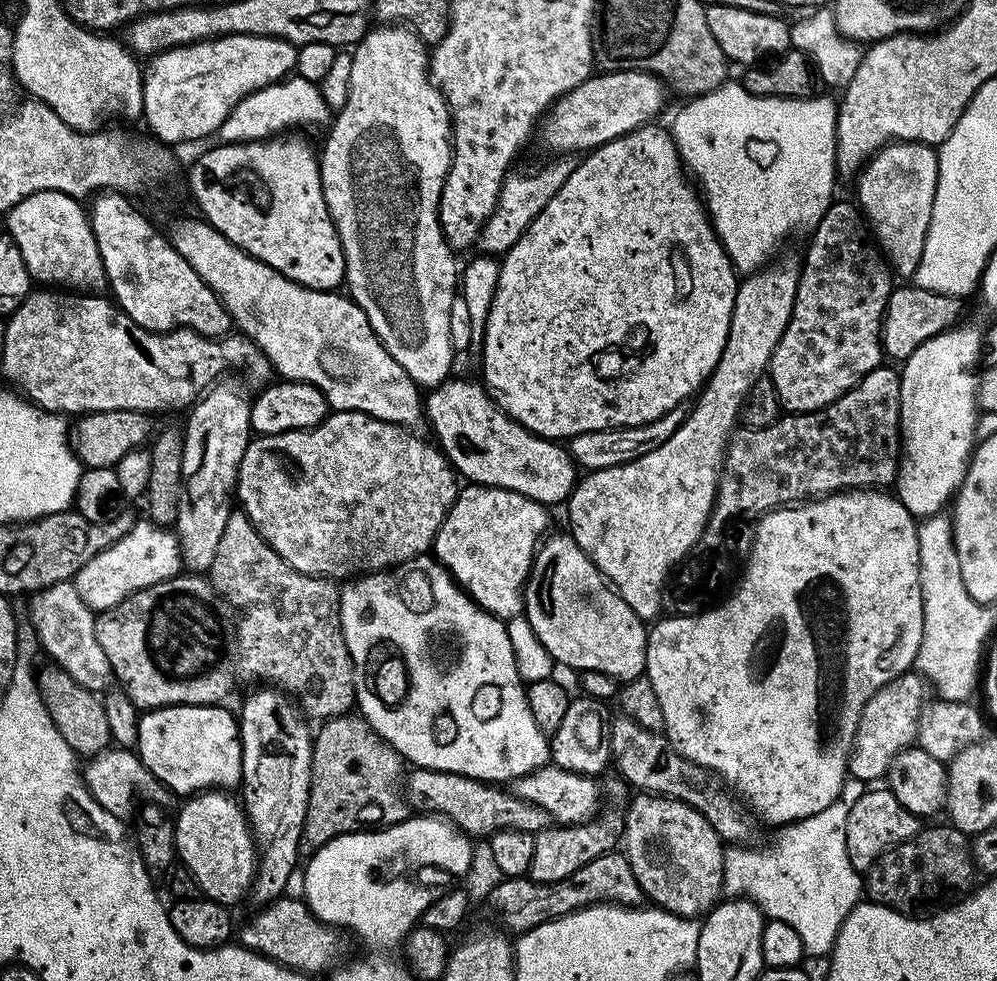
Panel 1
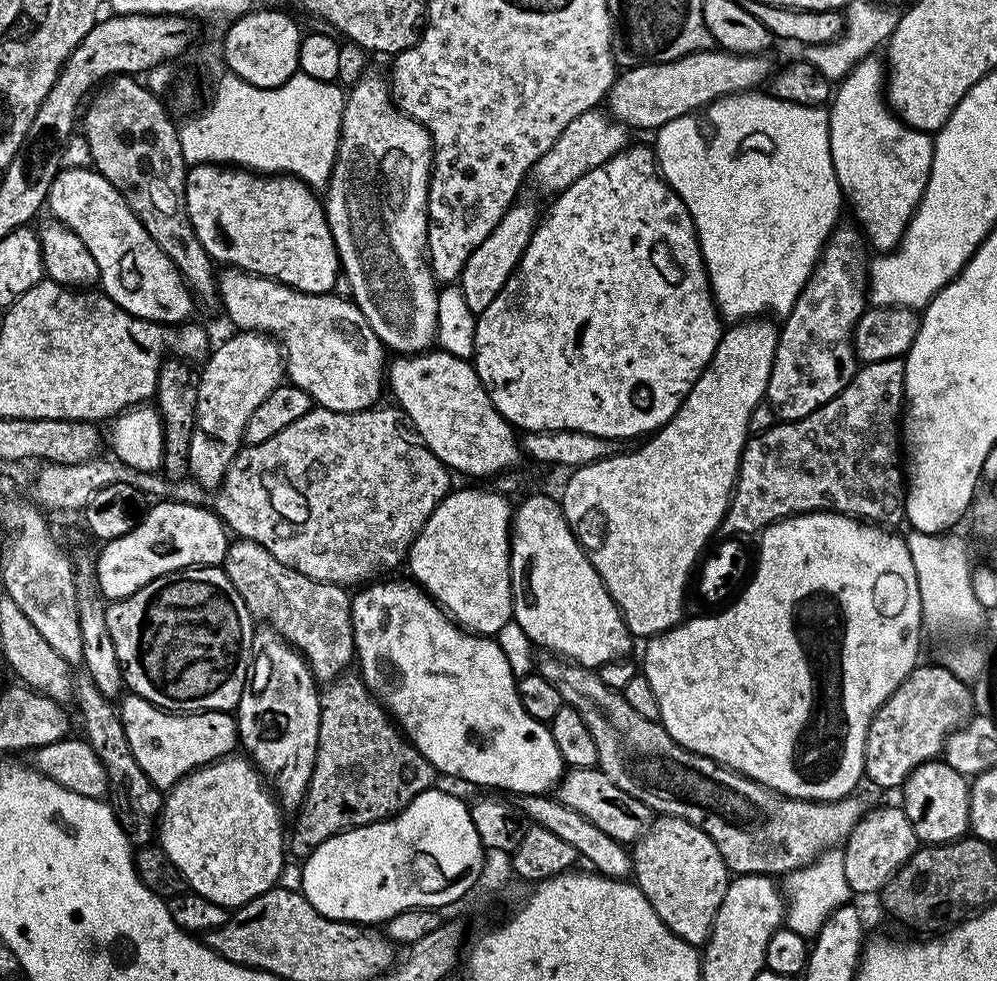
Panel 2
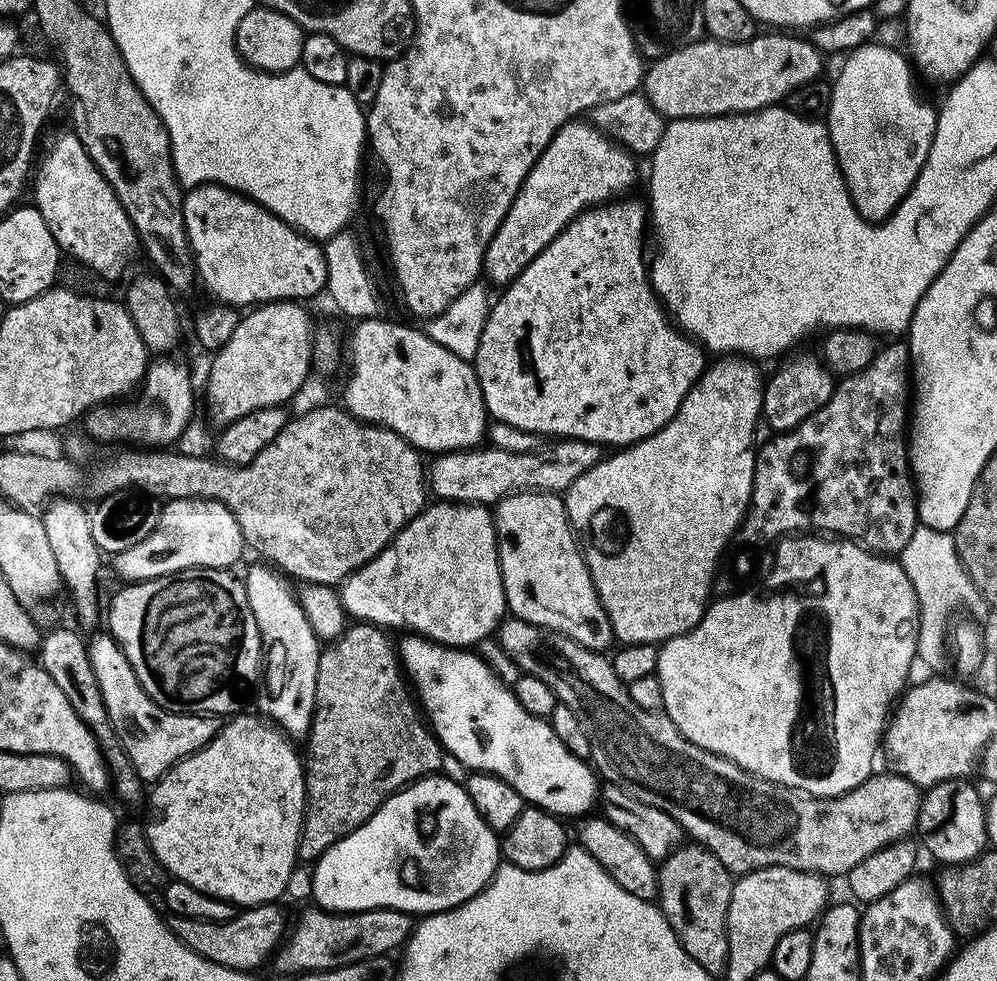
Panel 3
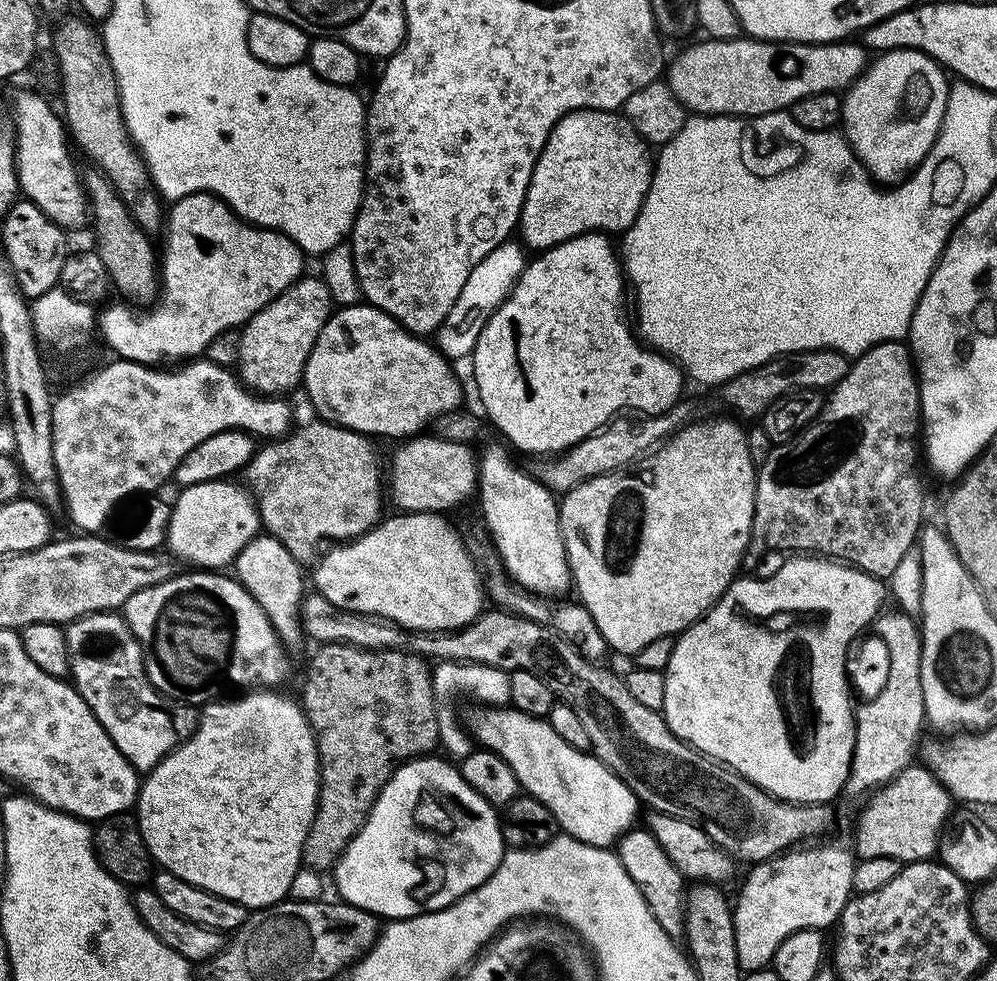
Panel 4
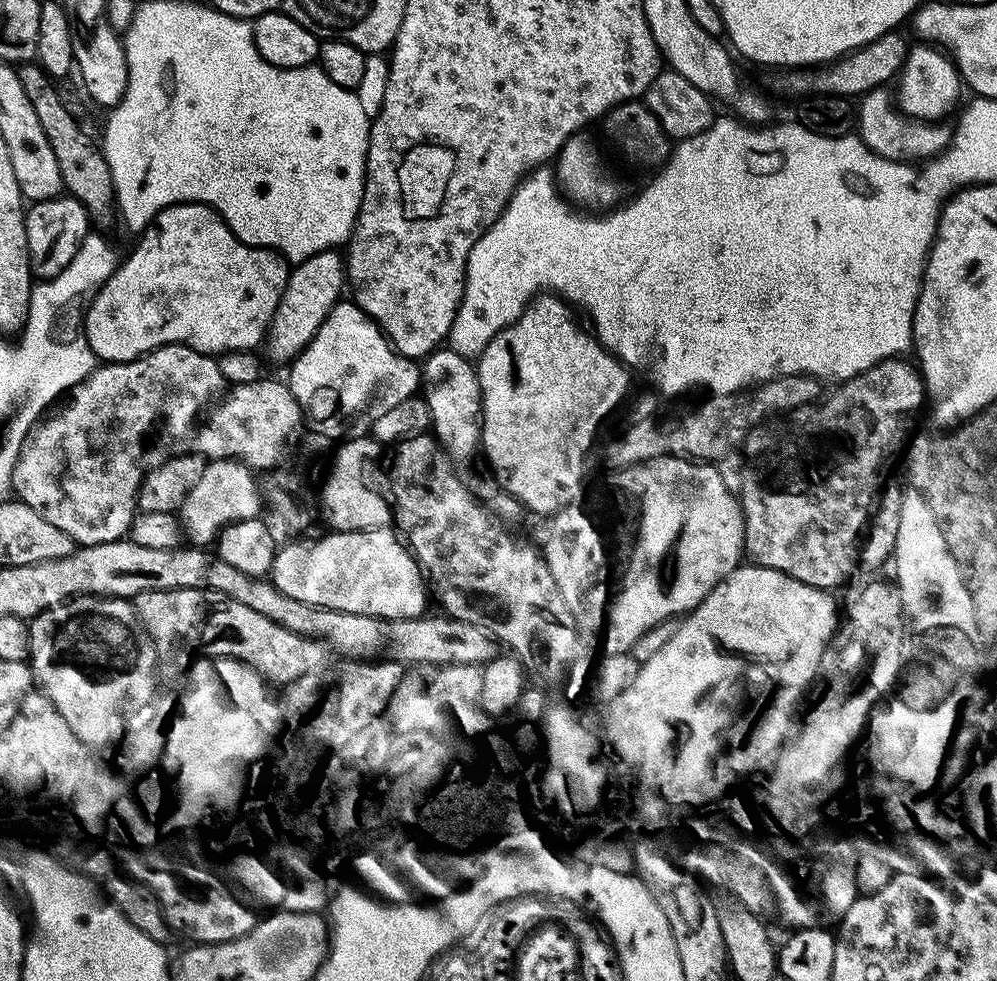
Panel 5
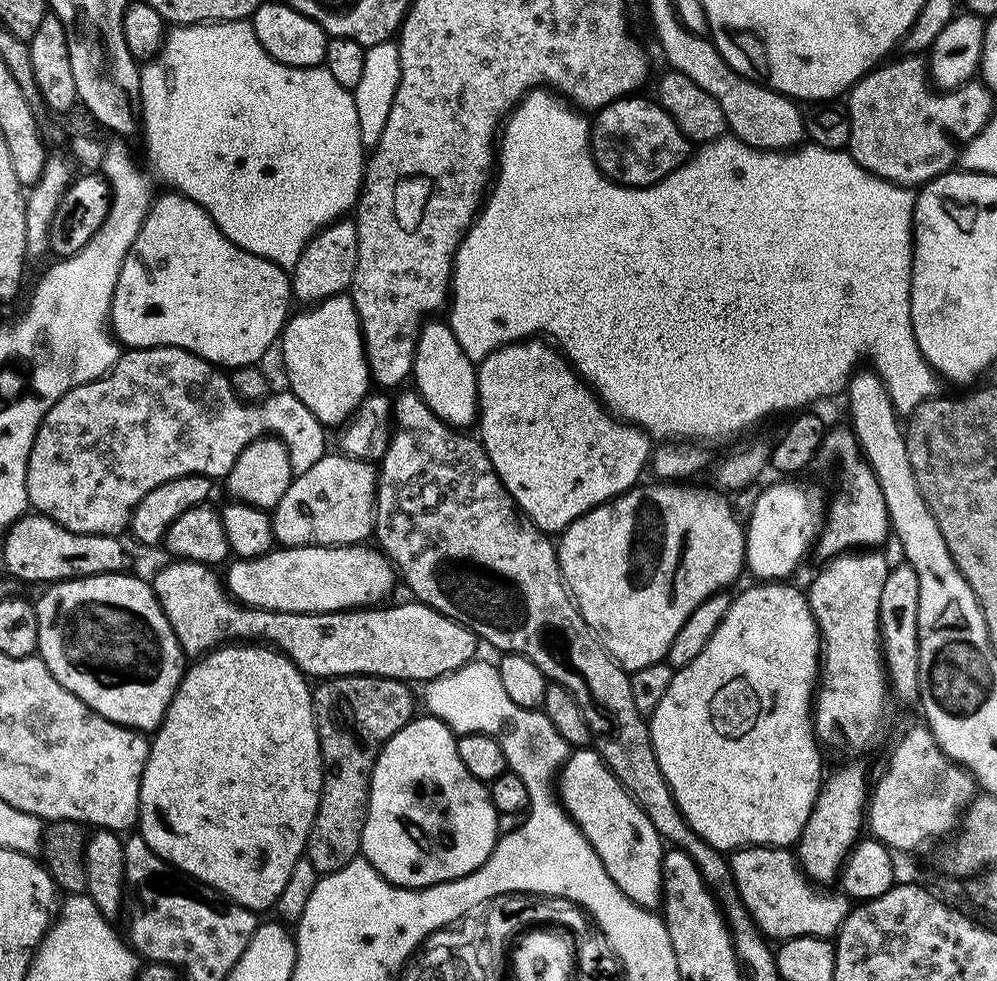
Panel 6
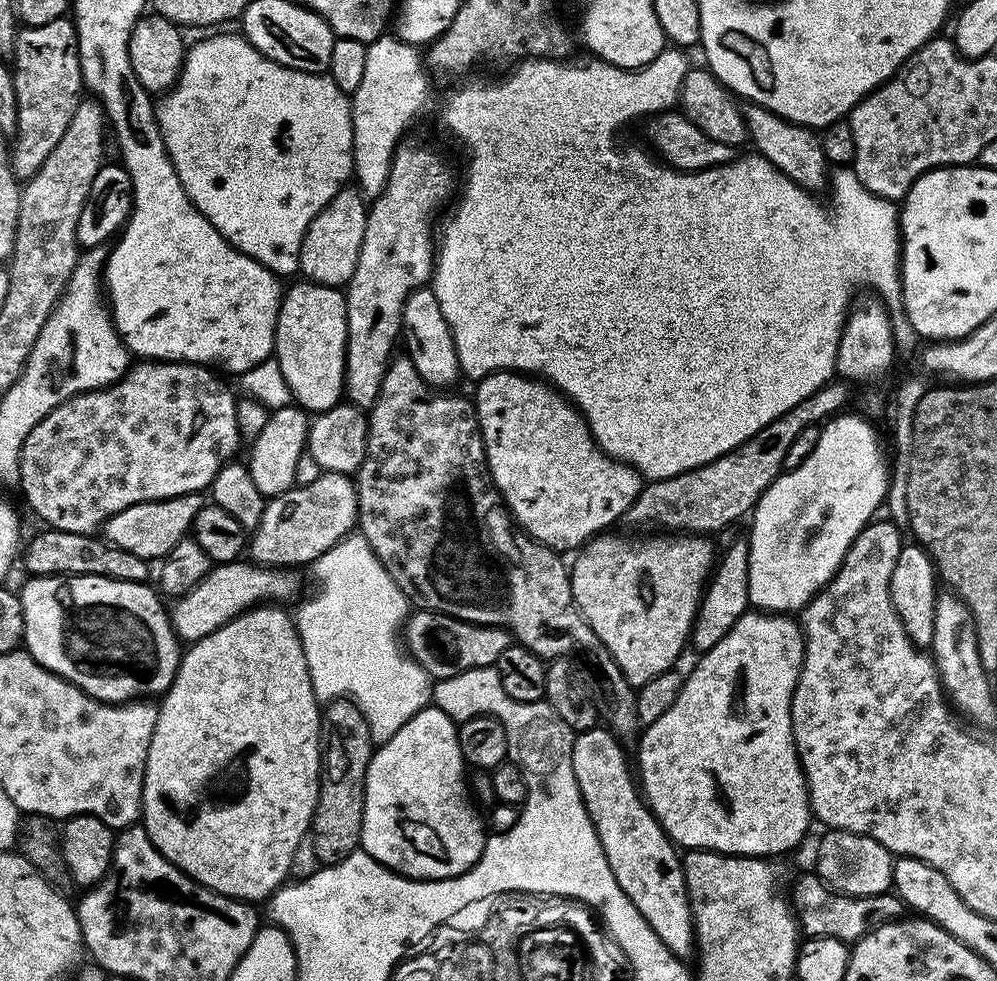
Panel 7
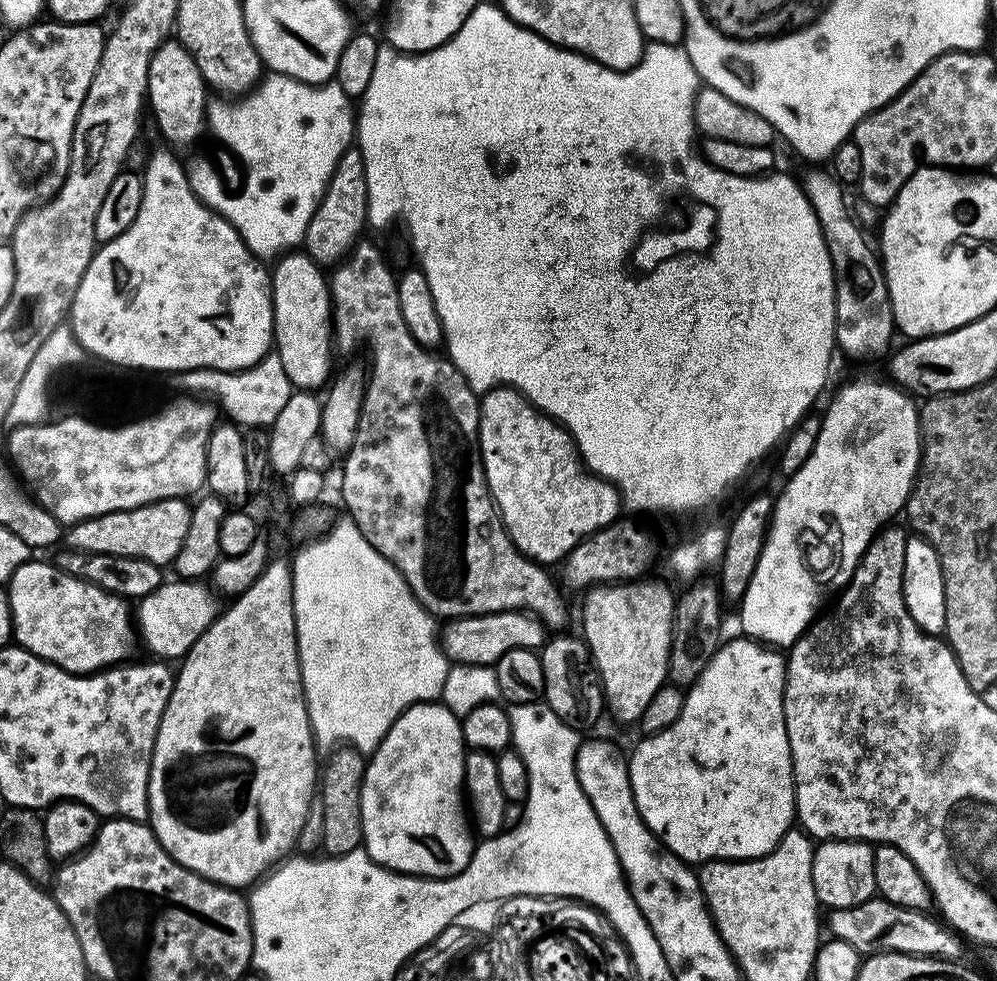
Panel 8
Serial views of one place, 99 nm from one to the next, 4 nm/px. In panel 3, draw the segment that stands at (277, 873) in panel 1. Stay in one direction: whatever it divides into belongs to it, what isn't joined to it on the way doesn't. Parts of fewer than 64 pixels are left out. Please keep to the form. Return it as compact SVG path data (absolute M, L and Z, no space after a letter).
M264 562L256 563L260 564L254 565L242 576L246 598L250 602L254 622L258 622L260 643L264 647L260 693L258 688L254 696L255 711L265 721L279 728L285 736L300 742L312 730L322 641L314 634L297 593L294 588L292 592L291 586L287 584L289 581L275 567Z

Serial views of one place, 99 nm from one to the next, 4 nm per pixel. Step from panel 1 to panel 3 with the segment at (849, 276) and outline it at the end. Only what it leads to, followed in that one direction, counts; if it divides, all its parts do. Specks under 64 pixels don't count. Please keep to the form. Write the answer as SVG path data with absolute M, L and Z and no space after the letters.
M819 355L791 356L787 357L789 360L772 377L770 375L767 377L764 386L762 416L776 434L797 428L802 421L810 418L810 414L826 406L826 402L830 402L832 391L837 385L832 369Z

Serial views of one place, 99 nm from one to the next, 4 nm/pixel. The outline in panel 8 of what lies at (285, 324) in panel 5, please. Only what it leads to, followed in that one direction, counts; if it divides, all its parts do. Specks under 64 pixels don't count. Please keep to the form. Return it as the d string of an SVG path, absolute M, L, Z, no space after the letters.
M353 146L344 151L342 158L338 158L338 166L334 166L334 174L326 186L322 202L318 202L318 210L314 210L310 226L306 226L303 251L316 264L335 266L365 235L364 228L366 229L367 224L366 162L362 162L359 147Z

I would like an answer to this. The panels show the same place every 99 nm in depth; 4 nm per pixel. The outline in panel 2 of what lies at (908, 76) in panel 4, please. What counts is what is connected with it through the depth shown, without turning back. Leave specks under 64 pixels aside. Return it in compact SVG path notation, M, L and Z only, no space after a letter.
M869 58L858 62L852 67L852 72L843 80L839 81L838 87L835 89L834 95L830 100L828 108L828 129L830 130L830 158L834 162L834 174L838 178L838 186L840 187L841 197L852 207L855 223L862 229L867 243L871 245L877 253L894 252L899 249L900 239L904 236L908 224L912 220L912 215L916 213L916 207L920 204L920 199L924 197L924 191L928 185L930 178L930 170L932 169L932 149L934 140L929 133L920 132L917 128L911 128L909 124L905 124L899 115L893 113L891 107L886 103L886 68L883 63L880 64L876 58Z

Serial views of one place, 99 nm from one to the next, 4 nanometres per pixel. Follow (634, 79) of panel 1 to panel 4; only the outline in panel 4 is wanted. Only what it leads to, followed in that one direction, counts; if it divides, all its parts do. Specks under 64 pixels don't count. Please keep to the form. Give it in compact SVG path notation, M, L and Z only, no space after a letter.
M751 38L701 41L667 65L666 80L680 104L689 113L702 116L747 118L782 112L807 96L847 89L870 60L869 49L860 42L794 44Z

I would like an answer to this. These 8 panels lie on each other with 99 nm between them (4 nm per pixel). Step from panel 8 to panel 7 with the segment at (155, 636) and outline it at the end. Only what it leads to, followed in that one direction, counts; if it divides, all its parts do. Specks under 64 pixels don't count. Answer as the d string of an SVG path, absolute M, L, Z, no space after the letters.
M237 562L234 564L216 564L199 582L185 592L171 605L170 619L172 629L184 642L195 642L206 638L235 616L247 612L249 608L263 605L265 602L284 602L300 588L300 580L292 570L283 568L265 568L255 562Z

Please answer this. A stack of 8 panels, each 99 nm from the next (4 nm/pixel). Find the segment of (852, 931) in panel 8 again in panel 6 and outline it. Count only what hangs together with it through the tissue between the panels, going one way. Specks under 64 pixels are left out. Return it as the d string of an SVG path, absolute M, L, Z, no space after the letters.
M765 844L735 849L728 856L728 865L732 868L740 901L769 941L783 942L803 936L835 937L850 911L849 897L836 890L828 892L832 890L809 880L799 859L790 853L788 848Z

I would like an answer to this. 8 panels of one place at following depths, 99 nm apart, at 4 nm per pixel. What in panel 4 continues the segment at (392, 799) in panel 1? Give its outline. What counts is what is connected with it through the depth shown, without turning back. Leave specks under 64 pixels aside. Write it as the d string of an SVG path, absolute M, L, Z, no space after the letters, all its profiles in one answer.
M321 644L304 672L302 707L308 725L316 733L316 749L320 755L320 797L316 803L314 822L302 846L303 867L324 874L335 869L348 844L372 813L374 802L386 782L401 764L417 756L437 751L440 744L440 723L436 717L438 703L432 693L432 672L429 661L407 650L370 652L352 644Z

